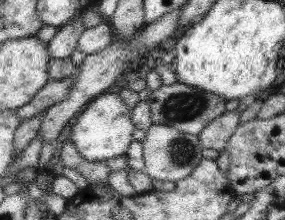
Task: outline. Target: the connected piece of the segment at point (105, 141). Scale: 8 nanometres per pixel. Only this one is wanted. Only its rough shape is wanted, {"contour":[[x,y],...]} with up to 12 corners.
{"contour":[[102,94],[69,133],[90,162],[126,154],[132,112]]}

